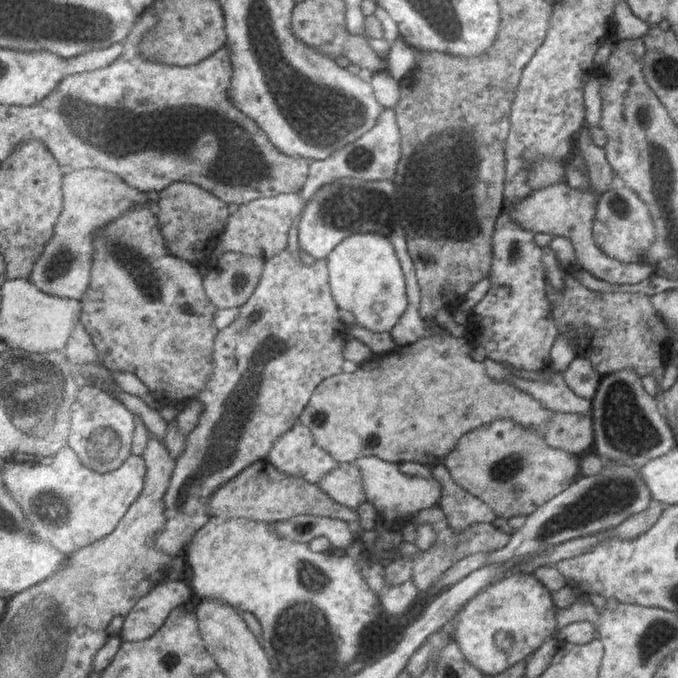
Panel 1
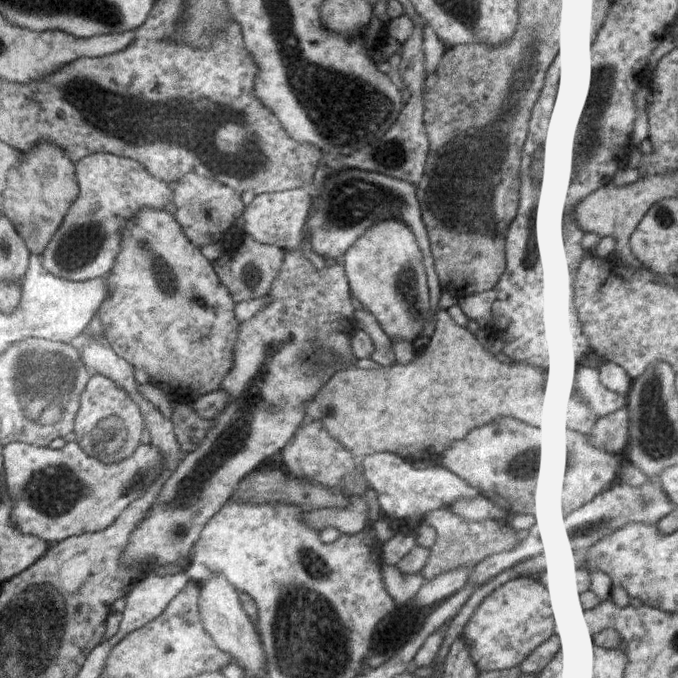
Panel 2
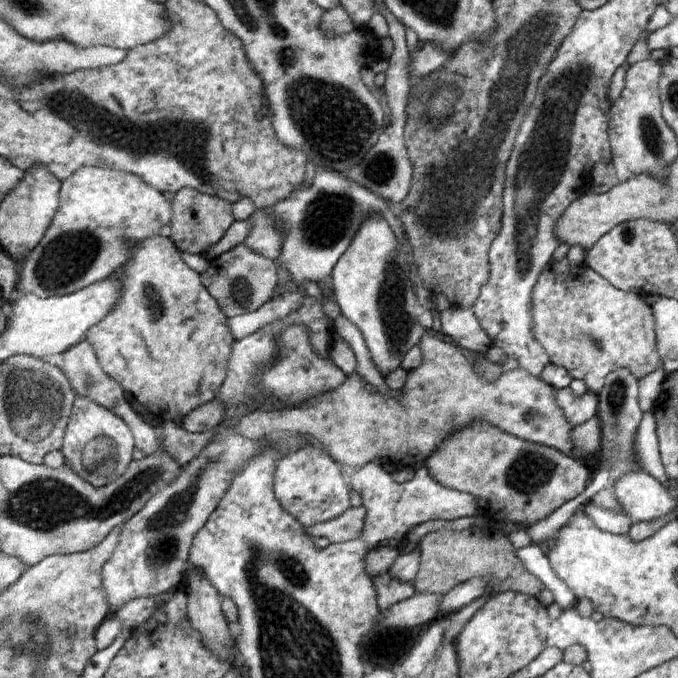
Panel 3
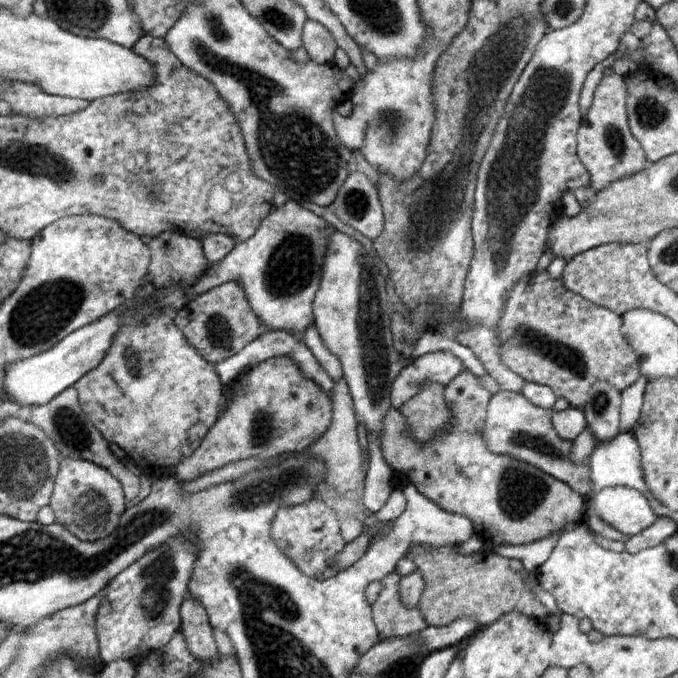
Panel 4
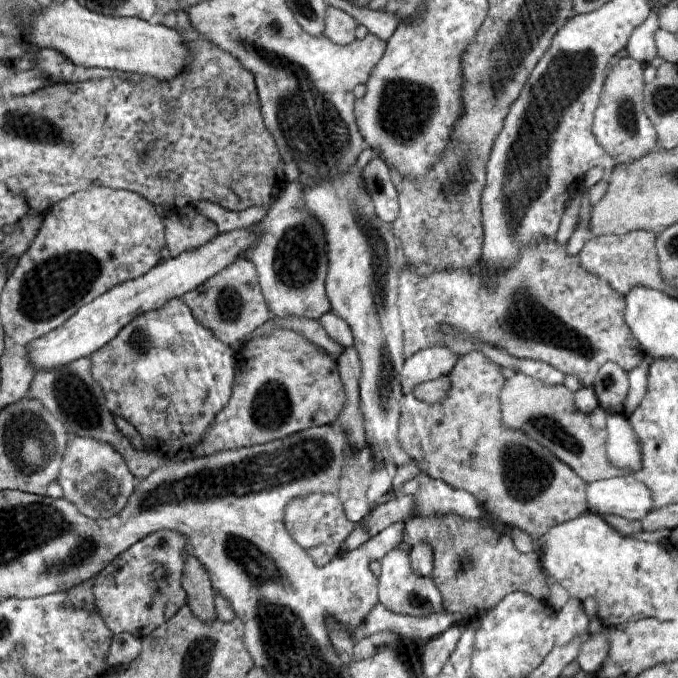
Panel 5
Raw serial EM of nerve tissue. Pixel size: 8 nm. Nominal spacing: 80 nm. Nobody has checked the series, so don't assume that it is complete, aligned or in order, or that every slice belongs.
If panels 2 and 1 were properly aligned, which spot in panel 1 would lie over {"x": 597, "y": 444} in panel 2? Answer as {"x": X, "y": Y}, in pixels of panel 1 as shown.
{"x": 566, "y": 439}

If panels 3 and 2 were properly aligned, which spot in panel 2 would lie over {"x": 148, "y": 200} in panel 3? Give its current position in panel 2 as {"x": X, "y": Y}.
{"x": 157, "y": 184}

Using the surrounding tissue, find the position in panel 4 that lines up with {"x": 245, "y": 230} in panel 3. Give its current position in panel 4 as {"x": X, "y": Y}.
{"x": 220, "y": 273}

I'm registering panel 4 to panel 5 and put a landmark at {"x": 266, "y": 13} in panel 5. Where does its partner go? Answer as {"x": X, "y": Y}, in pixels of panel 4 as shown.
{"x": 247, "y": 34}

